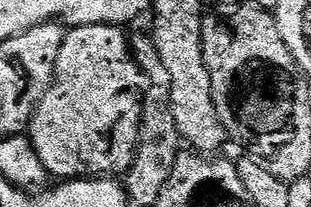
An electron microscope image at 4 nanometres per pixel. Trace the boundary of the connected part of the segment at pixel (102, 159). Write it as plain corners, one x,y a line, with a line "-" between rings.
106,25
73,27
58,49
52,84
26,132
38,161
57,180
120,177
134,161
146,88
122,32

